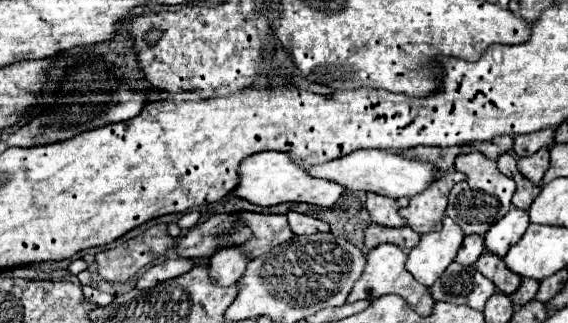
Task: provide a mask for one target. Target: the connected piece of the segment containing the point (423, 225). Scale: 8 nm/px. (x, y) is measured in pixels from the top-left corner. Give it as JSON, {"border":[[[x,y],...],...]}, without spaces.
{"border":[[[455,172],[455,180],[451,180],[449,176],[443,176],[439,178],[439,182],[433,182],[427,190],[423,190],[423,194],[413,196],[409,206],[399,210],[399,214],[407,220],[407,226],[413,228],[417,234],[439,230],[443,212],[447,208],[447,196],[443,194],[441,188],[449,188],[451,182],[457,182],[461,178],[463,176],[459,172]]]}

